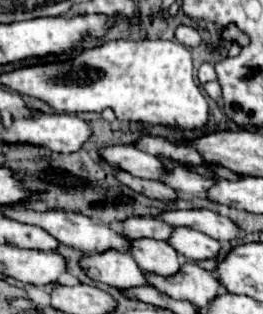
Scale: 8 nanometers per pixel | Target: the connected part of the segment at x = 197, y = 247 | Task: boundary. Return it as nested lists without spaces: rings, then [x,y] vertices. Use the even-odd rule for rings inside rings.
[[[175,227],[169,245],[177,249],[177,253],[181,253],[185,259],[189,261],[199,261],[199,259],[217,259],[217,255],[221,253],[221,241],[215,241],[213,237],[195,231],[195,229],[187,229],[187,227]]]

